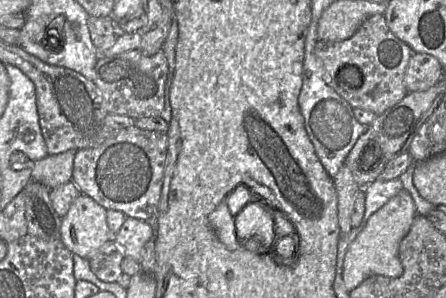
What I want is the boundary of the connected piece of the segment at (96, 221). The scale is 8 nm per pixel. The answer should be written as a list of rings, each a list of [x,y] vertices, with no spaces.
[[[80,194],[62,217],[60,240],[73,254],[89,259],[104,243],[112,238],[106,221],[107,210],[91,197]]]

